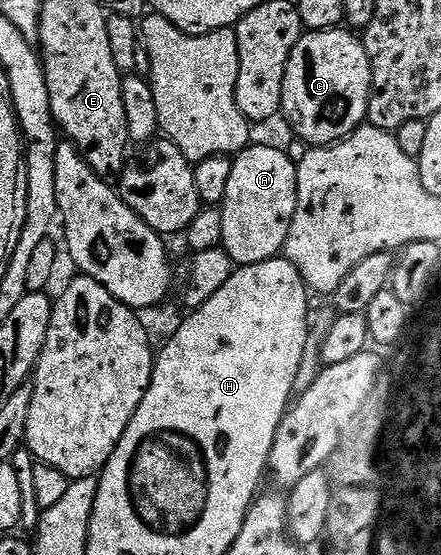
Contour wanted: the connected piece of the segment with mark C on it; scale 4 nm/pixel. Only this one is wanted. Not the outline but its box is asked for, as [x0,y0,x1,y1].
[280,29,372,147]

